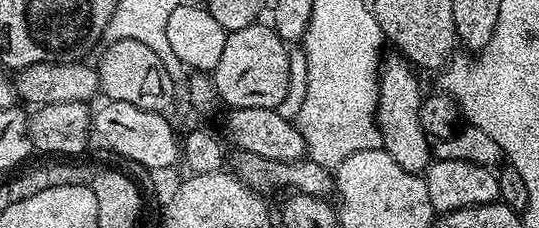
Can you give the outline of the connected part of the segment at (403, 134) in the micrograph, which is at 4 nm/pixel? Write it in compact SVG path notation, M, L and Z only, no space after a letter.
M387 58L381 64L380 74L378 77L378 114L376 116L376 131L380 136L380 146L396 161L396 165L400 165L400 169L408 169L415 173L425 172L426 168L432 162L432 140L430 136L424 133L424 129L420 125L420 105L422 104L422 96L424 88L418 84L415 68L411 66L405 58L398 59Z

